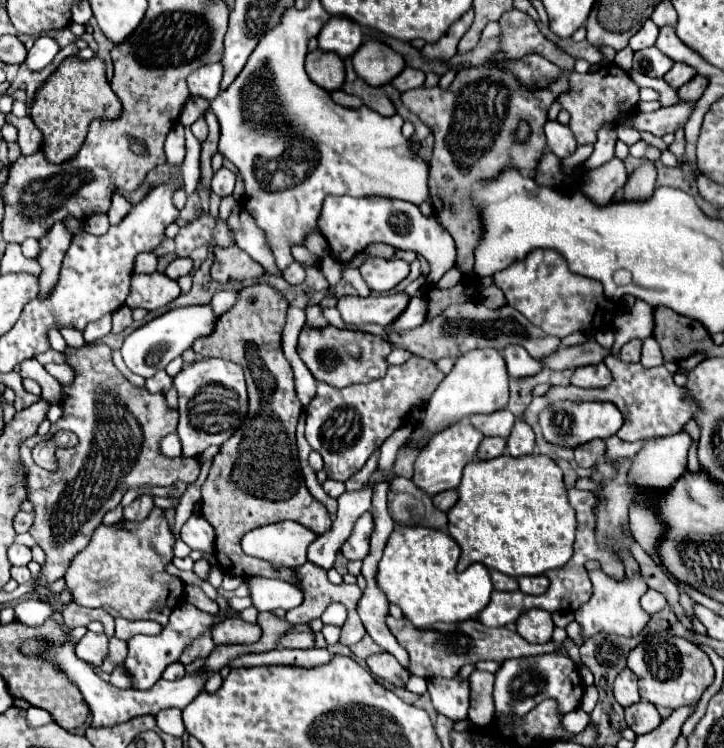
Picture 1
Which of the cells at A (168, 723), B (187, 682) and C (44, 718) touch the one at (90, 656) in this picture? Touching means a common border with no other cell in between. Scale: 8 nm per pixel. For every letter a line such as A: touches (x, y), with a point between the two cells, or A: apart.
A: apart
B: touches (82, 659)
C: apart

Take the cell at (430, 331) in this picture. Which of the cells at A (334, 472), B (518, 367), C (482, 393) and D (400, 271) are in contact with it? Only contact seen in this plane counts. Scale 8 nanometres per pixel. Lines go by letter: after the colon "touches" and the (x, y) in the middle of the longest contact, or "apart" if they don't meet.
A: touches (424, 357)
B: touches (524, 349)
C: touches (479, 348)
D: apart

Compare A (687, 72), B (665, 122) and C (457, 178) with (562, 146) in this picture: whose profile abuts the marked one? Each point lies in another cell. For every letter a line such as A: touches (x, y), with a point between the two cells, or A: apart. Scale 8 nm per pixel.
A: apart
B: apart
C: touches (545, 136)

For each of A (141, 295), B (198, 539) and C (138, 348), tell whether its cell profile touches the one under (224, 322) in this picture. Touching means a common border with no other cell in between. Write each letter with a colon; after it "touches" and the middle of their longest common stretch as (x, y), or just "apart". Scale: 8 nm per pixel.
A: apart
B: touches (215, 537)
C: touches (207, 335)

